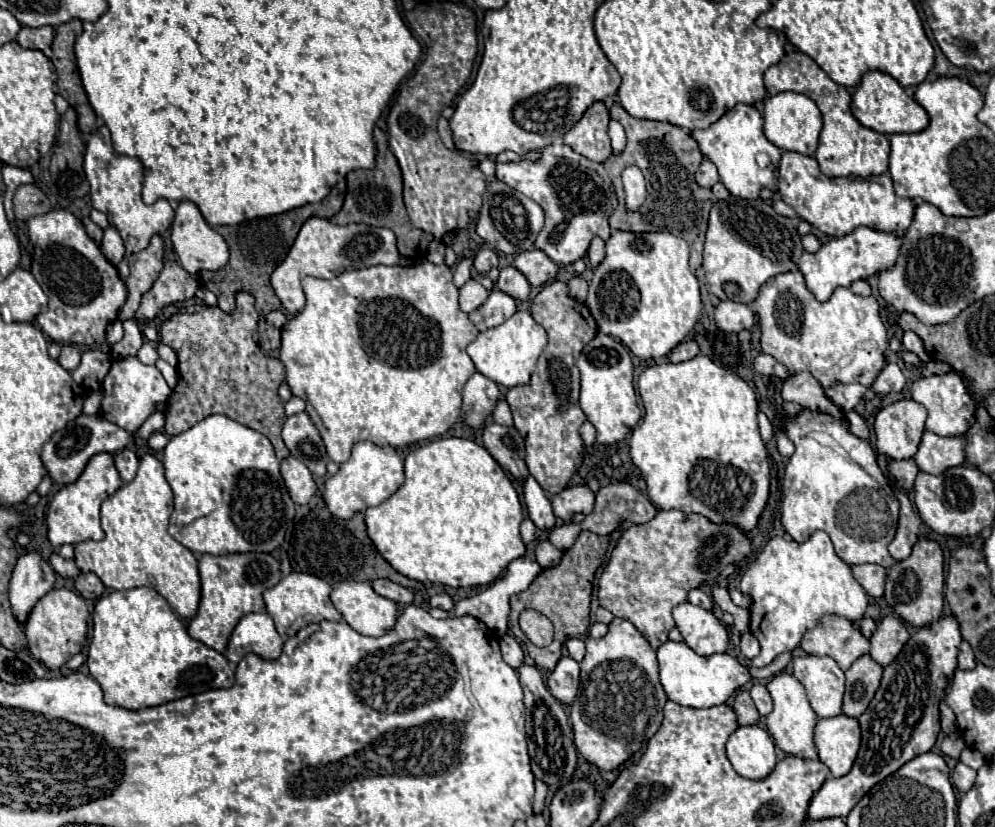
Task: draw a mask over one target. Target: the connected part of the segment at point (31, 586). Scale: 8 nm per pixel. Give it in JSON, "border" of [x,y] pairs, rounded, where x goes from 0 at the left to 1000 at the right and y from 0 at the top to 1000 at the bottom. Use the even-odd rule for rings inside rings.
{"border":[[[27,666],[17,676],[11,705],[9,705],[9,727],[11,739],[19,756],[25,756],[27,744],[35,729],[53,712],[55,690],[51,683],[41,676],[37,666]]]}

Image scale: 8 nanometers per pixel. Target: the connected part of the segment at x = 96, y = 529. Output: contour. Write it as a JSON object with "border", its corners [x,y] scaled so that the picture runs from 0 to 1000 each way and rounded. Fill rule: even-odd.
{"border":[[[97,548],[91,553],[91,557],[87,560],[85,570],[81,572],[81,577],[75,584],[69,584],[65,589],[61,589],[55,601],[49,608],[49,618],[47,618],[47,649],[49,657],[53,661],[61,661],[65,657],[79,657],[79,654],[102,654],[106,649],[102,635],[99,635],[99,613],[102,608],[114,599],[120,589],[124,586],[116,560],[114,560],[114,550],[110,548]]]}

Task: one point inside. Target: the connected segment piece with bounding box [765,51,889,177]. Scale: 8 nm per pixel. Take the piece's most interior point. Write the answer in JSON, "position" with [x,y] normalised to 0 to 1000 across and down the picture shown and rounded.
{"position":[850,179]}

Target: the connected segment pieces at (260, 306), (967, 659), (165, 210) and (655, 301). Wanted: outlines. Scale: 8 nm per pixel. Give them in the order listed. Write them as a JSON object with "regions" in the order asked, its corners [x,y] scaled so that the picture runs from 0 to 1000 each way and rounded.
{"regions":[[[[335,229],[335,233],[321,243],[321,245],[311,245],[311,248],[305,248],[301,255],[298,253],[292,253],[288,258],[282,258],[282,260],[274,260],[274,262],[264,262],[264,265],[252,265],[252,267],[246,267],[246,270],[240,270],[240,272],[232,272],[232,274],[216,274],[224,289],[228,291],[230,301],[232,301],[232,311],[230,311],[230,318],[216,328],[216,330],[204,330],[202,333],[202,340],[204,340],[204,347],[214,352],[218,357],[218,371],[226,378],[234,378],[236,376],[236,357],[238,352],[248,352],[256,359],[256,374],[260,376],[260,391],[258,391],[258,398],[256,398],[256,405],[254,410],[260,415],[260,420],[264,424],[268,424],[268,429],[276,429],[280,417],[282,417],[282,400],[268,393],[266,388],[266,381],[270,376],[276,376],[276,374],[282,374],[282,364],[278,362],[274,347],[270,345],[270,335],[274,330],[274,325],[288,311],[303,272],[305,272],[305,265],[311,265],[311,262],[335,262],[345,248],[345,236],[341,229]]],[[[968,775],[964,780],[964,794],[962,794],[962,799],[964,799],[962,809],[978,809],[982,804],[980,792],[978,792],[978,787],[976,787],[976,782],[974,782],[972,775]]],[[[99,154],[87,170],[85,183],[85,212],[90,224],[92,250],[104,255],[110,270],[122,282],[128,306],[146,301],[156,282],[164,282],[174,270],[174,250],[168,241],[160,241],[154,248],[146,248],[142,241],[144,226],[144,200],[136,190],[118,187],[112,175],[112,161],[108,154]]],[[[618,279],[610,289],[610,308],[596,328],[592,342],[590,371],[596,378],[602,400],[624,410],[642,434],[664,434],[698,395],[705,378],[703,340],[692,325],[692,296],[674,282],[626,282]]]]}

